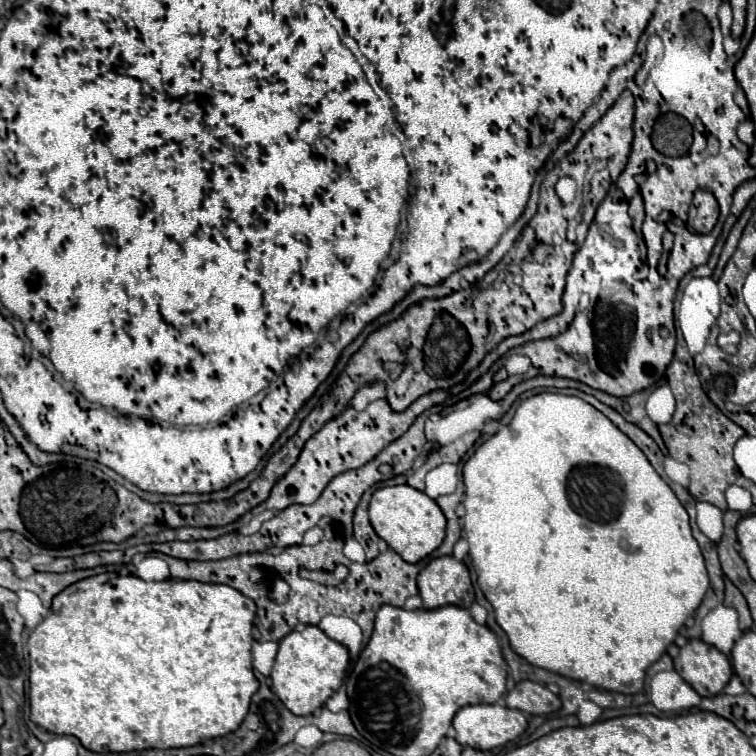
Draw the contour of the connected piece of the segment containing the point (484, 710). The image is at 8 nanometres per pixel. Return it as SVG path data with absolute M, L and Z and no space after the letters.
M493 703L493 705L467 705L467 707L459 709L457 715L453 717L453 729L457 731L455 739L463 747L489 751L493 747L501 747L507 741L513 741L515 737L519 737L527 729L527 719L521 711L501 707L497 703Z

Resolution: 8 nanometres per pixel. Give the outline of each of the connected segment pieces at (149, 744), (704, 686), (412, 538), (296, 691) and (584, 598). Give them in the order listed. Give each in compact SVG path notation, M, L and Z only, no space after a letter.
M101 573L95 577L87 577L69 585L53 599L53 607L49 615L35 627L29 635L29 705L31 705L31 721L51 733L57 735L73 735L81 741L81 745L95 753L107 751L139 751L139 749L173 749L173 747L191 747L199 745L207 739L223 737L235 731L243 717L249 711L251 695L257 691L259 681L253 675L251 665L251 645L253 645L253 619L255 619L255 603L241 595L237 589L219 583L199 583L199 581L177 581L167 579L161 583L147 583L135 575L115 575Z
M691 639L675 659L675 671L701 695L713 697L729 683L733 669L729 659L701 639Z
M409 485L377 489L369 503L369 519L375 533L385 539L387 545L407 563L425 559L445 539L445 515L433 499Z
M307 625L291 631L279 641L279 653L271 671L271 687L293 715L311 715L341 687L347 663L349 651L341 643L329 639L319 627Z
M539 393L521 401L511 423L503 427L499 433L495 433L491 439L487 439L469 457L469 461L463 467L463 481L463 533L469 543L469 557L477 571L477 583L485 593L487 601L493 605L495 619L499 627L507 633L511 649L523 659L527 659L531 665L559 673L567 679L585 681L589 685L625 695L639 693L643 689L647 667L655 663L675 641L681 625L687 617L695 615L697 607L703 601L703 595L709 589L707 569L703 563L701 549L691 535L689 515L677 501L669 485L651 467L643 451L613 423L609 423L609 419L601 411L597 411L583 399L559 393Z

